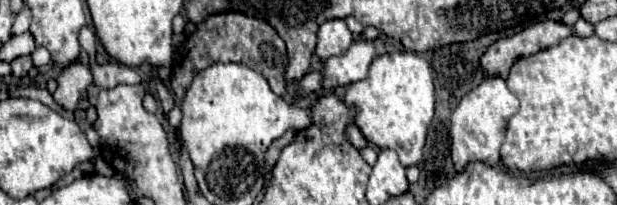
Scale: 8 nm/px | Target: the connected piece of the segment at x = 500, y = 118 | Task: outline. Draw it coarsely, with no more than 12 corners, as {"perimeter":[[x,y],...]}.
{"perimeter":[[501,76],[469,90],[451,114],[451,158],[499,164],[519,100]]}

